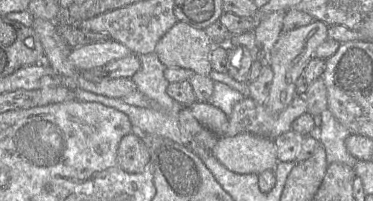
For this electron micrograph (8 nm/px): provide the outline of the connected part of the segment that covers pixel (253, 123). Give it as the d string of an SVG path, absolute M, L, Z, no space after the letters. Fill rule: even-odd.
M296 95L280 113L271 113L265 105L258 104L246 96L234 105L228 117L229 124L224 136L250 133L275 140L291 130L293 121L304 113L307 113L307 103L303 95Z

